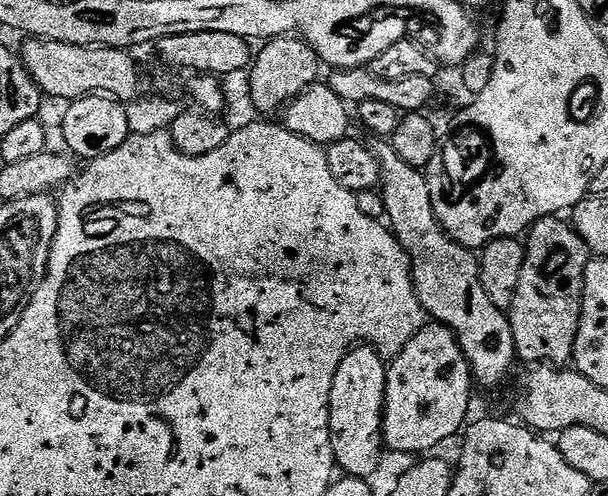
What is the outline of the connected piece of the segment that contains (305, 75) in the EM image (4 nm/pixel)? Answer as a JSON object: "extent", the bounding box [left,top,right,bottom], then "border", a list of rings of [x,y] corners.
{"extent":[248,35,323,114],"border":[[[297,35],[276,37],[274,41],[264,42],[260,49],[248,70],[251,99],[258,114],[280,114],[290,101],[318,80],[317,72],[323,69],[323,65],[317,59],[317,52]]]}

